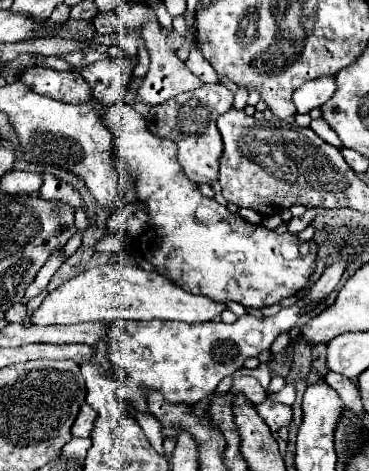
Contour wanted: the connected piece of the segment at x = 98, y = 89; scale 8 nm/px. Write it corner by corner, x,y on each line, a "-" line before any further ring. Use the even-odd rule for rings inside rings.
138,55
118,57
118,59
106,57
106,59
80,70
81,75
92,86
92,93
98,103
112,105
114,101
118,101
120,89
132,77
136,59
138,59

